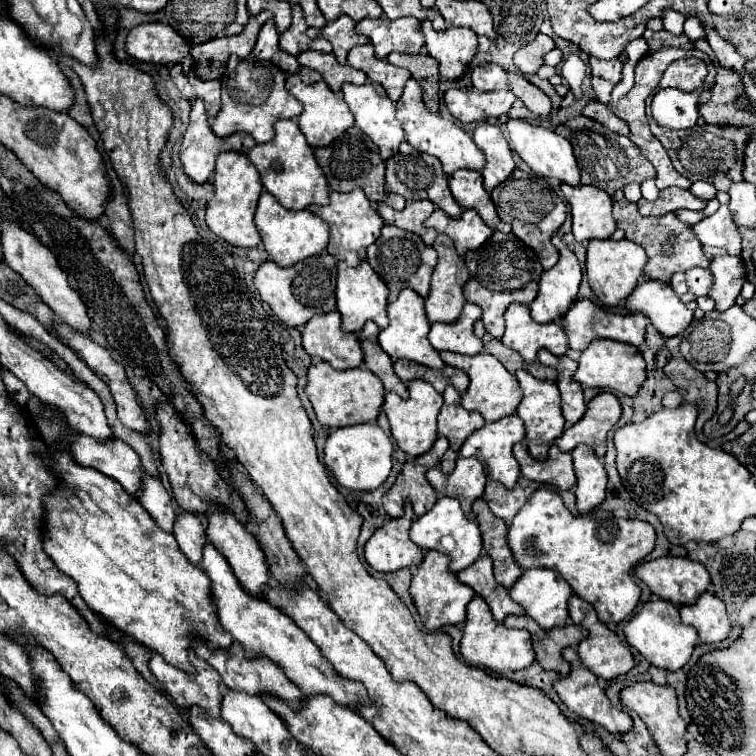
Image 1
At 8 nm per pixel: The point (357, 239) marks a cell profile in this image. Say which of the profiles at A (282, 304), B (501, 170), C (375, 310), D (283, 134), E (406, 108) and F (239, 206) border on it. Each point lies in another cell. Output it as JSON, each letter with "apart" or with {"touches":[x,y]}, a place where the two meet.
{"A":{"touches":[332,255]},"B":"apart","C":{"touches":[351,265]},"D":{"touches":[322,205]},"E":"apart","F":"apart"}

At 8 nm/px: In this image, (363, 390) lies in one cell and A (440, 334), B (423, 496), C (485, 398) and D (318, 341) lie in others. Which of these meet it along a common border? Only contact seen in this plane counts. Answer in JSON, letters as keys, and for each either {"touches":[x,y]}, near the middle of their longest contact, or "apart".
{"A":"apart","B":"apart","C":"apart","D":{"touches":[338,368]}}

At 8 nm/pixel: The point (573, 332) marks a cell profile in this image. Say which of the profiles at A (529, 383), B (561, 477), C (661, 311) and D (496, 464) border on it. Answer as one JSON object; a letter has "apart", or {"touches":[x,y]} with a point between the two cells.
{"A":"apart","B":"apart","C":{"touches":[641,314]},"D":"apart"}

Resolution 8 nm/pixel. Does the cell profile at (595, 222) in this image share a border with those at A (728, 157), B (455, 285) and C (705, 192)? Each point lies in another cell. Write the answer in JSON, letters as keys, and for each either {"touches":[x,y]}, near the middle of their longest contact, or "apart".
{"A":"apart","B":"apart","C":"apart"}

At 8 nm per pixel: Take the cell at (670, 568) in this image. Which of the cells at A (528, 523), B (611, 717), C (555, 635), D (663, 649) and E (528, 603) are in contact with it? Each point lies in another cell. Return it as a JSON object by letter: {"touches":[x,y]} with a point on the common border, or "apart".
{"A":{"touches":[632,571]},"B":"apart","C":"apart","D":{"touches":[666,600]},"E":"apart"}

